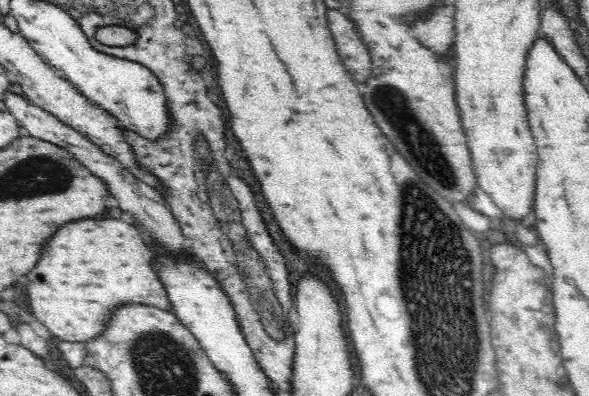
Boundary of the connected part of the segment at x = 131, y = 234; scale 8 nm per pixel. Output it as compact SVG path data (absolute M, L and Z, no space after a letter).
M80 219L80 221L72 221L72 223L66 223L64 227L60 227L60 231L56 231L56 235L52 237L52 241L48 243L48 247L44 249L42 253L42 259L36 263L34 267L24 277L26 281L22 281L28 289L24 289L28 293L28 301L30 301L30 309L34 317L43 323L52 335L60 341L64 340L67 342L83 342L84 344L90 339L94 339L98 335L104 333L104 327L106 323L110 320L110 317L115 313L118 307L130 304L142 304L149 305L152 307L160 308L164 311L171 311L171 303L168 297L166 289L164 289L164 283L160 280L159 271L156 271L155 260L156 260L156 250L154 246L148 245L144 239L140 239L140 231L130 225L130 223L124 223L124 221L118 221L118 219Z

